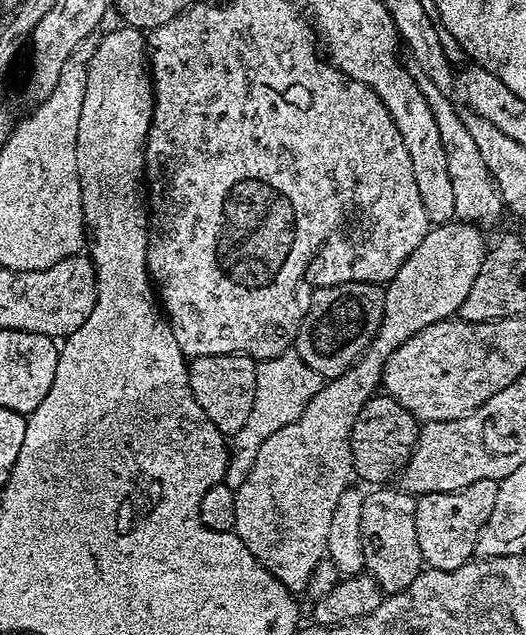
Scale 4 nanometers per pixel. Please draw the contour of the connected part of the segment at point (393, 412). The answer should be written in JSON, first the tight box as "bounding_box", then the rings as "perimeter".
{"bounding_box":[349,393,419,485],"perimeter":[[[388,393],[374,394],[373,398],[363,405],[359,417],[355,417],[353,432],[349,438],[351,453],[353,454],[353,469],[358,480],[365,480],[374,485],[384,484],[398,473],[405,470],[407,461],[413,452],[413,446],[417,444],[417,432],[419,430],[419,420],[403,406],[398,399],[394,399]]]}

